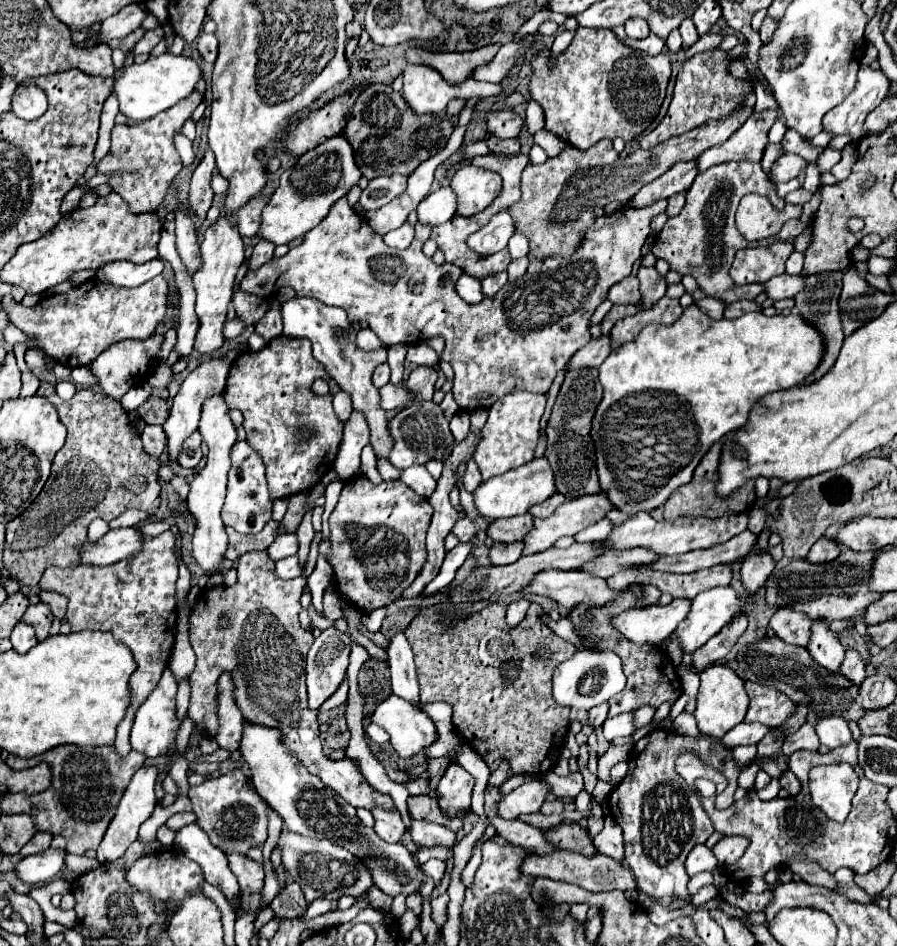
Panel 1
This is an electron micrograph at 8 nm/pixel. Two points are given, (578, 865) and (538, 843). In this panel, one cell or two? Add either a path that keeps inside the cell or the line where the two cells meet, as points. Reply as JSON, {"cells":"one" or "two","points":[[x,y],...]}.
{"cells":"two","points":[[533,854],[543,856],[554,853],[554,850],[556,850]]}

